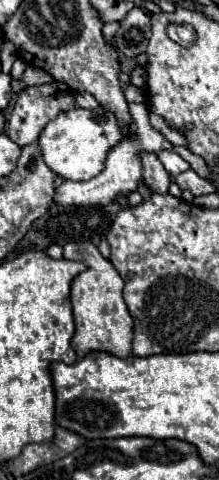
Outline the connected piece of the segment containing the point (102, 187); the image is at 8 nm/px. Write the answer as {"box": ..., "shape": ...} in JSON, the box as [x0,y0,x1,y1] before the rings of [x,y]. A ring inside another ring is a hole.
{"box":[54,103,174,205],"shape":[[[130,103],[130,115],[134,119],[134,129],[128,137],[124,137],[110,153],[106,159],[106,169],[88,181],[64,181],[58,189],[56,189],[56,197],[54,201],[60,205],[106,205],[112,199],[120,197],[120,195],[128,195],[132,191],[136,191],[136,187],[142,183],[142,153],[154,153],[158,155],[160,151],[168,149],[172,151],[174,145],[148,123],[148,115],[146,115],[148,107],[142,103]]]}

